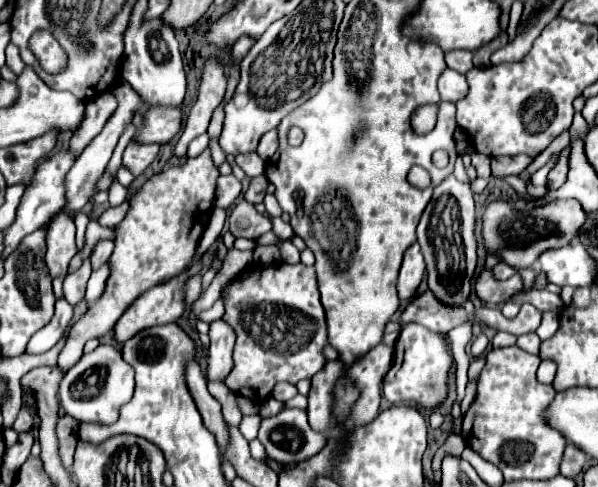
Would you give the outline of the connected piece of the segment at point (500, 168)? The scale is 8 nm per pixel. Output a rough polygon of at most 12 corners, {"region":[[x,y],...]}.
{"region":[[525,154],[491,158],[494,178],[520,174],[533,159]]}

